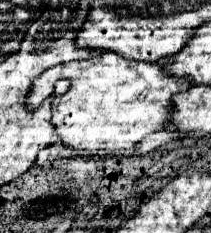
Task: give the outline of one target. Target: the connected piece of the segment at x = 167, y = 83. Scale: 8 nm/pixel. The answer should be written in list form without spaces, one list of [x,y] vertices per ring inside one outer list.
[[[103,53],[97,59],[71,61],[47,69],[31,87],[29,109],[39,107],[53,93],[59,77],[69,77],[71,87],[65,95],[53,101],[53,125],[61,141],[73,149],[85,151],[125,151],[133,149],[145,135],[165,129],[171,123],[175,105],[173,95],[189,89],[189,77],[177,77],[163,71],[165,63],[131,61],[117,53]]]

